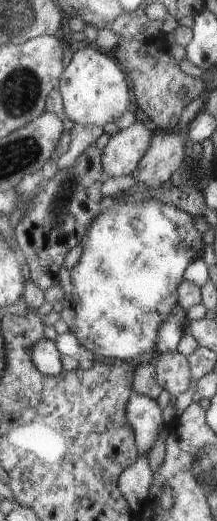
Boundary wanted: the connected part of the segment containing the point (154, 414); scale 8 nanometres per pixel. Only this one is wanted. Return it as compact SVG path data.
M133 392L129 399L129 423L135 429L135 443L141 455L148 455L160 428L168 429L169 425L161 419L161 412L157 401L146 395Z

